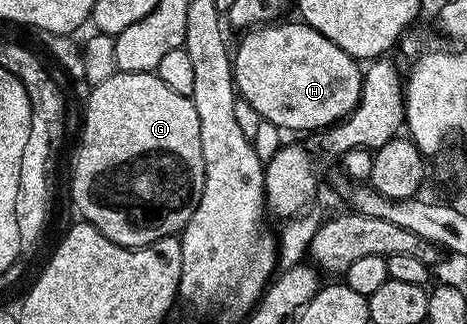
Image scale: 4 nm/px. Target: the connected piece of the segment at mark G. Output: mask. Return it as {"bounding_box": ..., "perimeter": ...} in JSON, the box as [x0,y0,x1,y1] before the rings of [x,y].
{"bounding_box":[73,72,205,249],"perimeter":[[[115,72],[111,79],[103,79],[103,83],[92,86],[88,90],[89,102],[85,105],[85,130],[81,133],[81,146],[77,149],[77,158],[73,161],[73,201],[82,213],[84,220],[94,225],[111,243],[122,245],[128,249],[138,249],[144,245],[155,243],[164,237],[180,234],[185,224],[191,219],[199,199],[203,195],[205,168],[203,167],[203,143],[199,143],[199,115],[195,115],[192,97],[179,95],[179,91],[171,91],[163,79],[152,73]]]}

